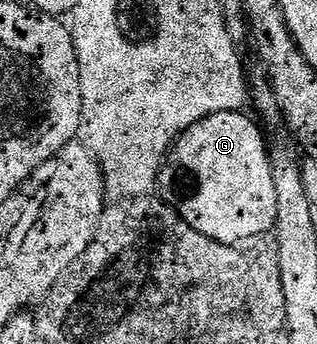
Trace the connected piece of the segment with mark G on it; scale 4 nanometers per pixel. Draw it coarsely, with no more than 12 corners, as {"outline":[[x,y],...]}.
{"outline":[[232,110],[179,135],[160,197],[225,246],[277,225],[267,138]]}

